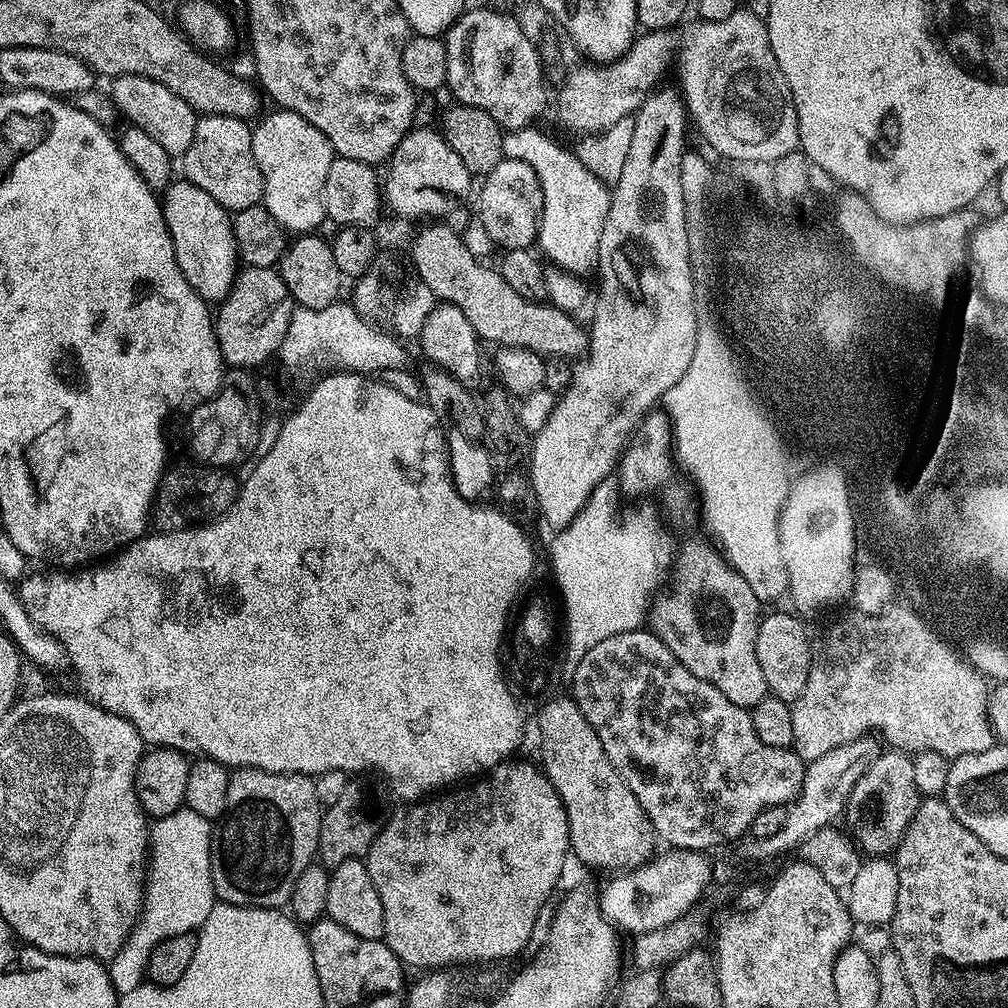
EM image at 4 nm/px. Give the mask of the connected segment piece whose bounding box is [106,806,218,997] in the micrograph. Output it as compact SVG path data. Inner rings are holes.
M187 806L178 809L174 814L159 817L150 828L150 855L146 860L146 879L142 884L142 907L136 924L129 932L122 950L107 961L108 977L114 986L117 997L130 994L134 986L145 983L148 970L150 950L158 946L158 942L166 942L166 938L174 938L174 934L196 932L206 922L210 910L218 902L216 887L212 881L212 833L213 821L202 818L202 814L194 814Z

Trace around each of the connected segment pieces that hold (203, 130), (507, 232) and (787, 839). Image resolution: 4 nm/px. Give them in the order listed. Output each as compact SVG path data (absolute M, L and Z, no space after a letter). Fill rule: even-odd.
M222 114L200 116L194 126L194 142L182 157L183 179L190 181L198 190L206 190L218 206L230 214L246 210L261 203L264 198L264 179L258 170L252 145L252 128L249 121L230 118Z
M504 159L490 170L488 176L483 177L480 188L480 212L478 219L490 234L490 238L501 249L526 248L531 249L537 243L540 231L540 215L543 210L542 186L539 185L537 174L526 164L518 160Z
M867 736L847 743L846 746L838 746L835 750L827 751L822 757L809 761L804 771L802 790L787 807L783 829L778 834L767 836L770 860L777 859L780 854L790 850L799 849L802 842L812 838L818 830L831 827L836 822L835 819L845 813L854 786L879 753L879 743L873 737Z

